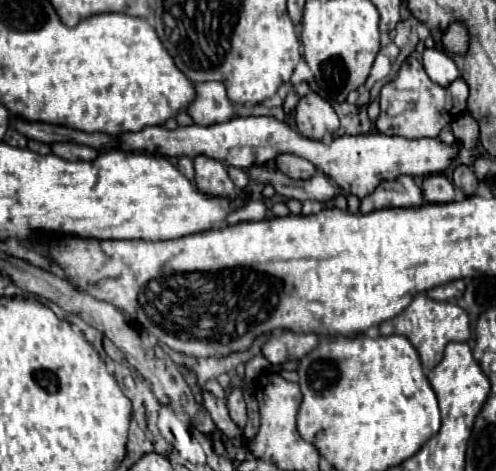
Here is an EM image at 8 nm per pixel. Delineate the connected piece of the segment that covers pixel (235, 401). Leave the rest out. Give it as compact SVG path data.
M232 389L232 393L226 399L226 407L230 411L232 421L238 427L244 427L246 425L246 403L244 403L244 397L242 397L242 389Z

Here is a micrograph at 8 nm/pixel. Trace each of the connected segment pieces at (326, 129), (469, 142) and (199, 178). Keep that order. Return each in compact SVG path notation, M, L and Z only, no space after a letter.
M318 93L304 95L296 105L296 127L310 139L324 139L338 129L338 115Z
M468 111L452 121L452 131L464 147L474 147L478 141L478 123Z
M198 155L194 157L194 171L196 171L196 185L200 191L208 193L208 195L218 195L218 197L236 197L236 187L232 183L232 179L228 177L226 167L206 155Z

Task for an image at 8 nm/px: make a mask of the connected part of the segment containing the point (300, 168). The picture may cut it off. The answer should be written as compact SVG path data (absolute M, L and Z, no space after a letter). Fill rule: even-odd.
M278 155L276 167L292 179L310 179L316 173L316 167L312 163L308 163L306 159L300 159L296 155Z

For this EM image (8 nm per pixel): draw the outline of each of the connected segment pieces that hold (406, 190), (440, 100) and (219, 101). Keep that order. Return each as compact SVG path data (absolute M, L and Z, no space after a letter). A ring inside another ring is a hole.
M400 175L400 179L380 183L374 195L364 197L360 205L360 213L376 211L382 207L420 207L420 205L424 205L422 189L416 185L412 177Z
M416 57L404 59L398 75L380 89L380 115L376 119L376 129L382 135L400 135L406 139L438 137L450 119L464 113L468 99L468 85L456 79L448 89L430 81L422 63Z
M220 81L196 83L196 99L190 103L188 113L198 125L226 123L236 117L234 105L226 97L226 87Z

